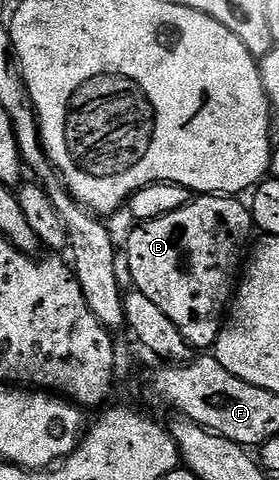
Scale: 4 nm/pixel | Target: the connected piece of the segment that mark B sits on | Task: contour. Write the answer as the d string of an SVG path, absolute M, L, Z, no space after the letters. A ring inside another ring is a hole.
M199 195L165 217L135 225L127 239L125 265L129 273L133 273L134 290L145 293L149 301L156 303L157 309L161 309L161 313L165 313L165 317L169 317L169 321L173 321L173 325L181 329L181 337L189 341L192 349L214 348L237 287L237 276L240 274L245 252L252 242L251 212L246 202L239 202L243 201L226 195Z

